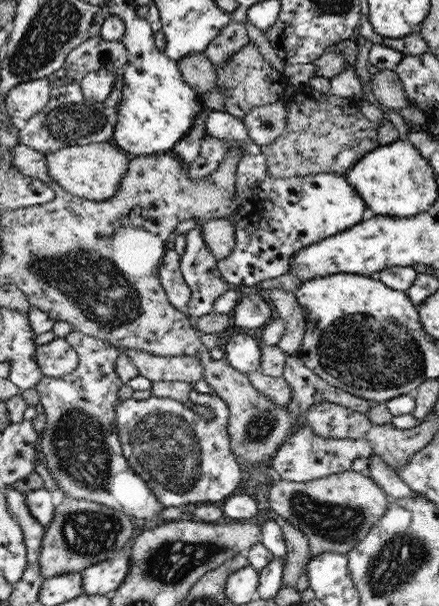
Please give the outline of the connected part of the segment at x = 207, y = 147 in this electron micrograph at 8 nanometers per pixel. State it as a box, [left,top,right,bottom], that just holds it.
[189,133,245,180]

